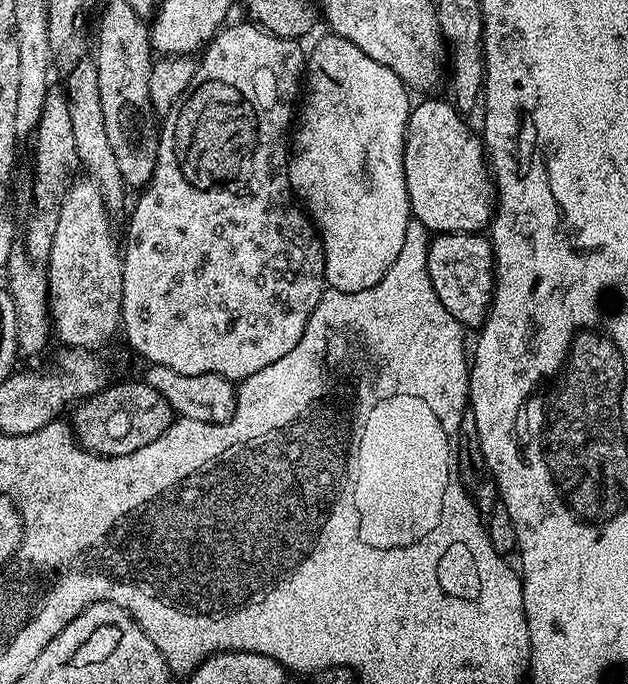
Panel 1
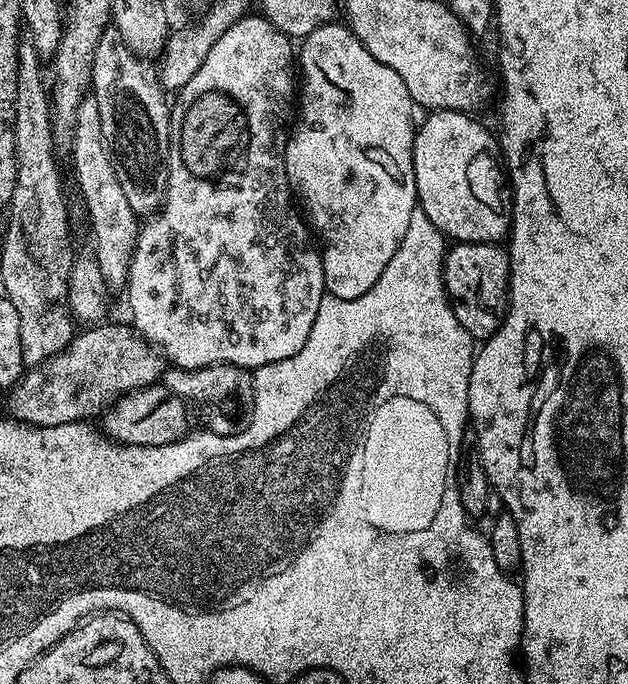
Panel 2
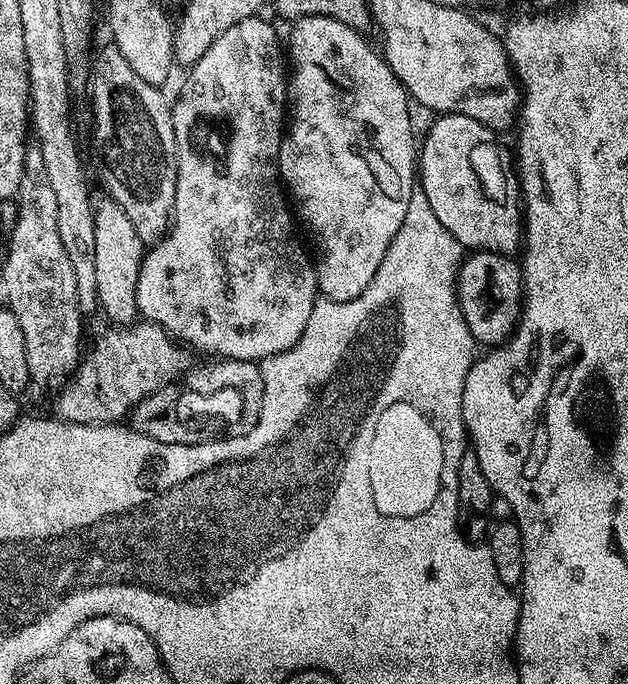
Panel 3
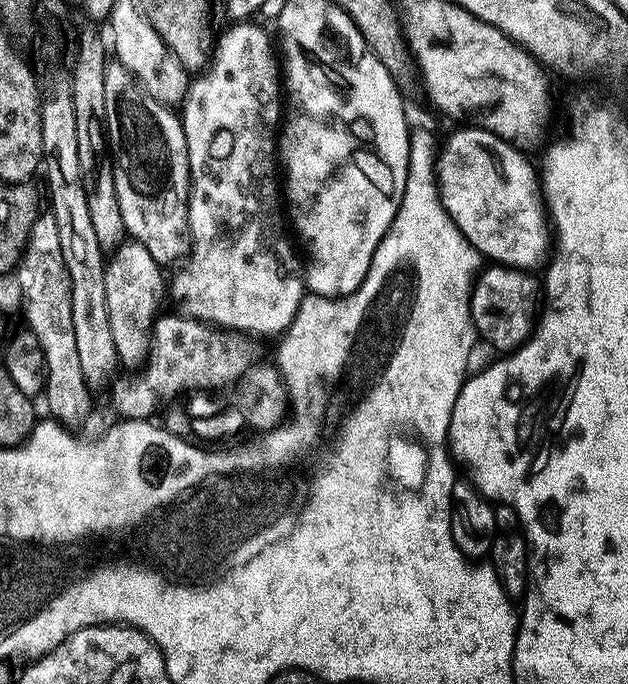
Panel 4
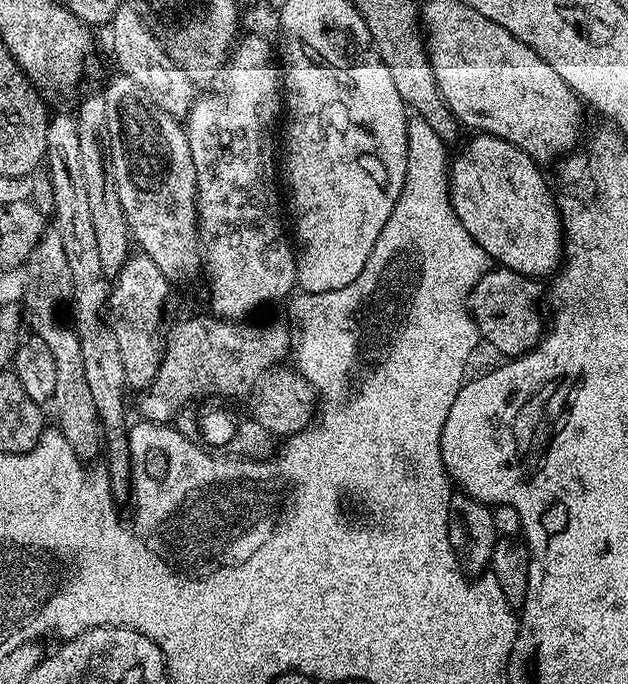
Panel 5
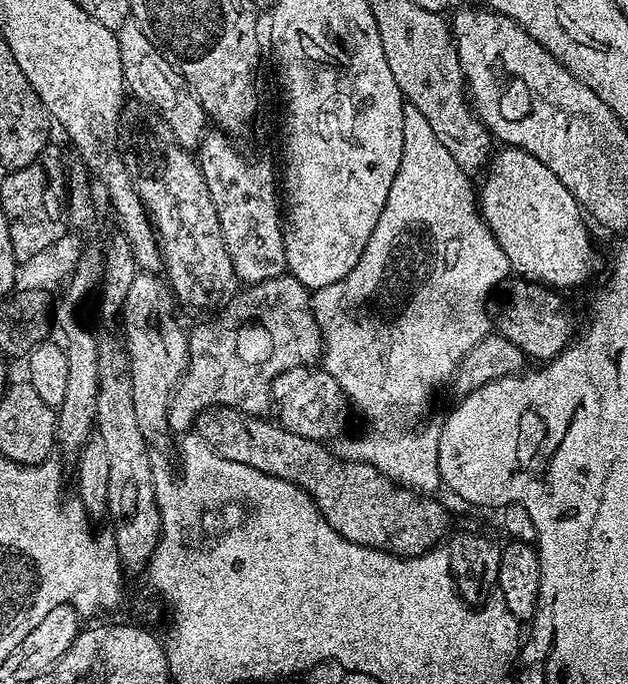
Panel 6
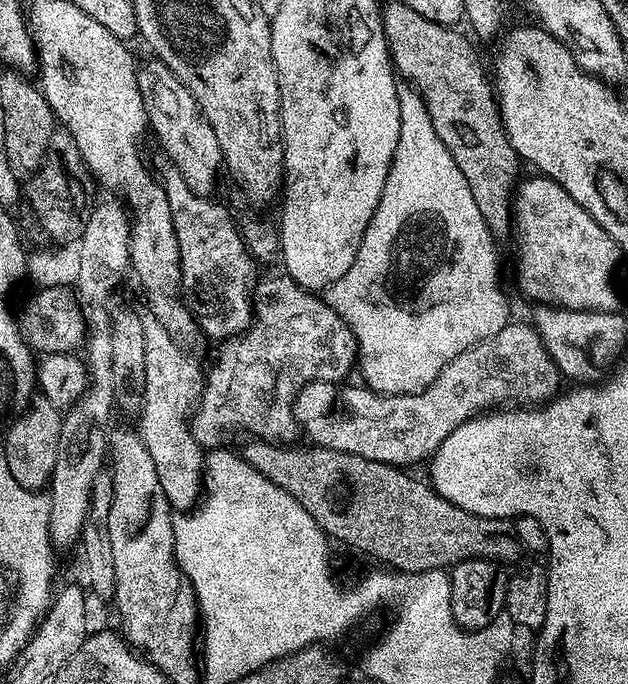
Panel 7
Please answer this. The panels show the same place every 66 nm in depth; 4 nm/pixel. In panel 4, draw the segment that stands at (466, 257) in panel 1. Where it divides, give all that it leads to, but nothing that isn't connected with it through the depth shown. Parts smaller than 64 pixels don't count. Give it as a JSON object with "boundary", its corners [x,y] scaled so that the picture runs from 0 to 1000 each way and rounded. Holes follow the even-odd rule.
{"boundary":[[[783,383],[760,402],[752,417],[752,469],[758,490],[766,499],[785,503],[791,516],[822,513],[847,488],[857,466],[857,409],[847,404],[852,402],[833,392]]]}

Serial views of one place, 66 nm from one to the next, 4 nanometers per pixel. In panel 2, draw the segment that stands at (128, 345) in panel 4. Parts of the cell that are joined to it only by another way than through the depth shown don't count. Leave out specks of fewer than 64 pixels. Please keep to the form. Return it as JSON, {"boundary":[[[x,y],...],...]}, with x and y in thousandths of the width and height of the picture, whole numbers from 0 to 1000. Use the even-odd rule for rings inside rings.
{"boundary":[[[137,140],[124,158],[119,200],[115,205],[111,227],[118,234],[124,275],[131,281],[143,313],[146,342],[153,348],[150,377],[162,395],[166,411],[172,415],[174,423],[196,423],[204,414],[204,396],[217,364],[217,349],[223,345],[223,319],[207,301],[194,272],[189,270],[178,227],[169,213],[161,168],[150,140]]]}

